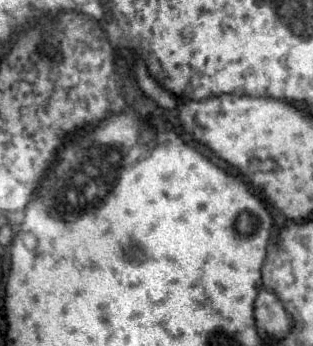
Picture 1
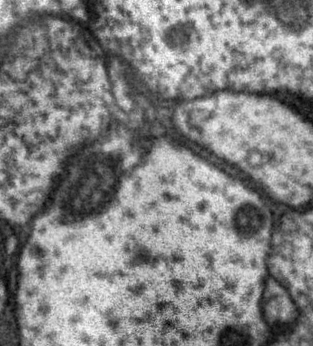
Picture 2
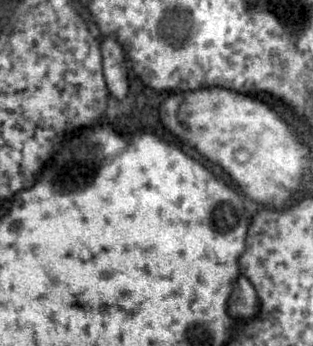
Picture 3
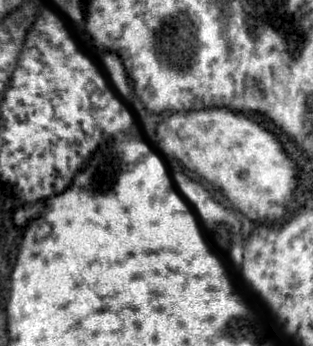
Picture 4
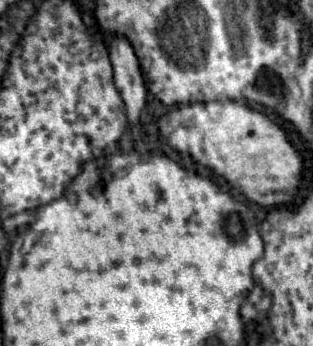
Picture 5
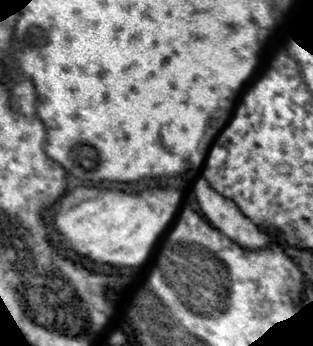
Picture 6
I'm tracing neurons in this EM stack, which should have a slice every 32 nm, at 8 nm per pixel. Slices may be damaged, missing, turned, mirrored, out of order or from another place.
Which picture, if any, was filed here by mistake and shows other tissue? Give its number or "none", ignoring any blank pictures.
none

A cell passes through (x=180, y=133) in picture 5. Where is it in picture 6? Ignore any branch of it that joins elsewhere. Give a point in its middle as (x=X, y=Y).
(x=109, y=226)

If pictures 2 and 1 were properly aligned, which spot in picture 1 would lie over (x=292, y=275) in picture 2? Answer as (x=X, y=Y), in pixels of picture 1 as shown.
(x=283, y=284)

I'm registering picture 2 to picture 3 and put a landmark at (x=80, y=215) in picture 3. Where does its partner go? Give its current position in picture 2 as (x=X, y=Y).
(x=102, y=234)

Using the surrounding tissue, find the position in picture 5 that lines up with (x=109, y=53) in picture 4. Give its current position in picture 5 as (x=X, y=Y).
(x=122, y=43)

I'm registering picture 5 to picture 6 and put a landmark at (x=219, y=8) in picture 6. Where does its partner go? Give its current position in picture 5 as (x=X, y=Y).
(x=41, y=285)

